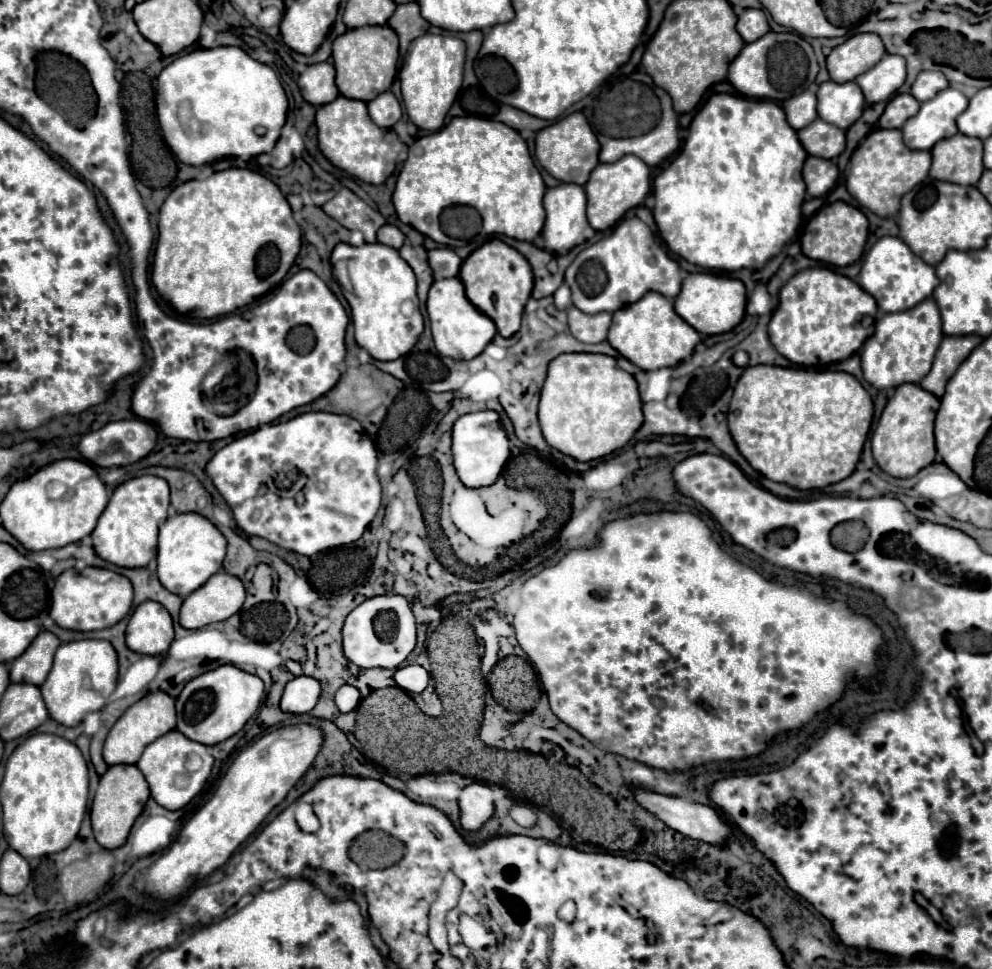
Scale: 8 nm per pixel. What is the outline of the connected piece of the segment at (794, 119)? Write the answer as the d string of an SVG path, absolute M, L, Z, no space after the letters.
M803 91L783 103L787 113L787 121L793 129L807 127L813 119L817 119L817 97L811 91Z

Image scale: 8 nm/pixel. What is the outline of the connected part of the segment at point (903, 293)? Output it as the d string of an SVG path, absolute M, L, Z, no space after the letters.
M881 237L864 255L861 273L855 281L875 297L879 309L885 313L897 313L915 307L919 301L931 297L937 285L935 267L911 253L911 249L899 237Z

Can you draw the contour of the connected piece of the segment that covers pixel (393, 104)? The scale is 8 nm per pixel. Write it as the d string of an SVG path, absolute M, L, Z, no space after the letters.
M391 91L381 93L379 97L375 97L373 101L367 103L367 107L369 107L371 119L373 119L379 127L385 127L385 129L393 127L393 125L401 119L401 115L403 115L401 105L399 105L399 101L395 99L395 95L393 95Z

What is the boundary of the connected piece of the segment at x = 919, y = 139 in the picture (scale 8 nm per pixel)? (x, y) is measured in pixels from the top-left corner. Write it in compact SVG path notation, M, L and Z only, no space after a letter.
M955 87L939 91L933 99L923 101L915 117L903 125L903 139L909 149L929 151L937 141L957 133L957 115L967 109L969 99Z

